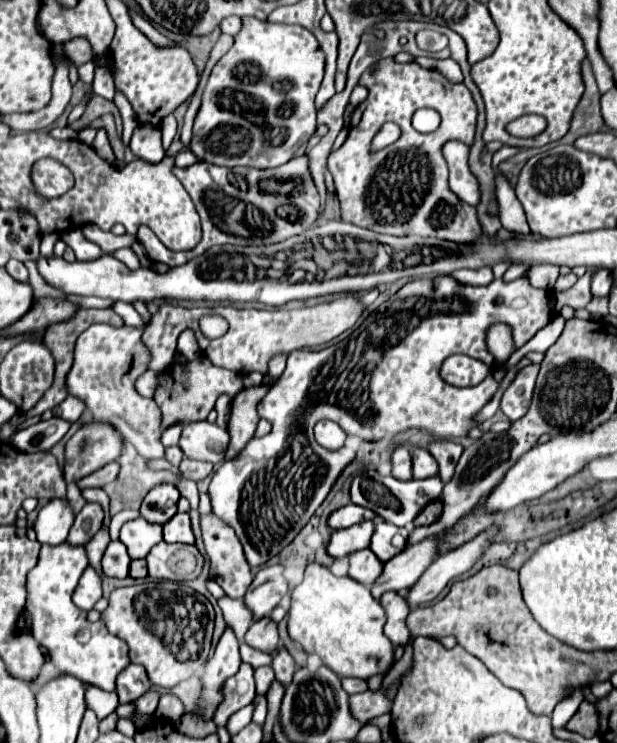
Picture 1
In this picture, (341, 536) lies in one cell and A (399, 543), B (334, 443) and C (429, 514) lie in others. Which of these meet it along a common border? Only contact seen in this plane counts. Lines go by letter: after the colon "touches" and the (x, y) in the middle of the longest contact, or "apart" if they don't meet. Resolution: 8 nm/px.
A: touches (371, 534)
B: apart
C: apart

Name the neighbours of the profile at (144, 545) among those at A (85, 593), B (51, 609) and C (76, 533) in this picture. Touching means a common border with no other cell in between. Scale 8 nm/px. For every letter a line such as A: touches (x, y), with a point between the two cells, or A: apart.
A: apart
B: apart
C: apart

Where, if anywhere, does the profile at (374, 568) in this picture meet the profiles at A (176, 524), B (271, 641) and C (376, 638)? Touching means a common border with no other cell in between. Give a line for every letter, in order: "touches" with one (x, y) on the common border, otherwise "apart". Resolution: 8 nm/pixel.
A: apart
B: apart
C: touches (358, 581)

